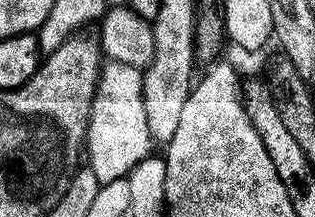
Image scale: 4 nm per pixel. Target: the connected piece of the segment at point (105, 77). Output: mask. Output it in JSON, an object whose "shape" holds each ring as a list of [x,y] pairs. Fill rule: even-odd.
{"shape":[[[107,60],[99,71],[85,139],[85,156],[100,185],[126,177],[153,149],[143,96],[142,71],[124,62]]]}

